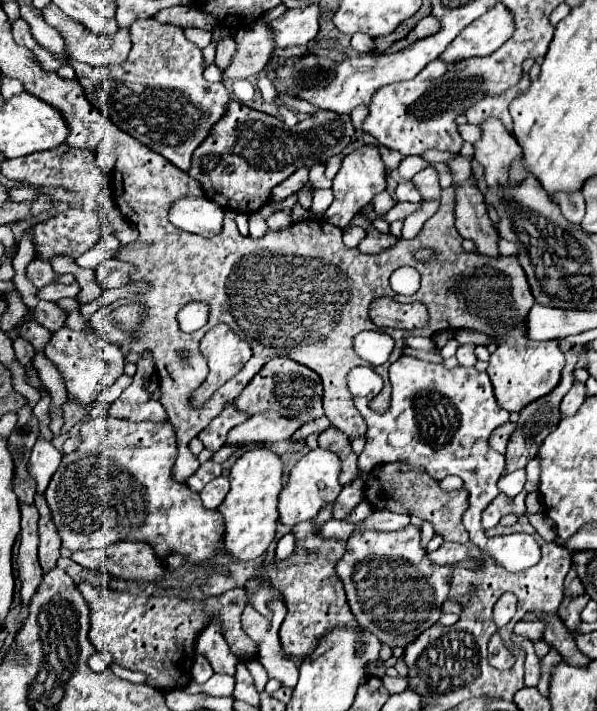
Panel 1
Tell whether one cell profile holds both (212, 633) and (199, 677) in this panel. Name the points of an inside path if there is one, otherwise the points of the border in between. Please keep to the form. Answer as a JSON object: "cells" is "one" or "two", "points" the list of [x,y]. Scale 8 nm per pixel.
{"cells":"two","points":[[195,654],[205,655],[208,658],[208,661],[210,661],[210,665],[212,666],[212,669],[215,672]]}

